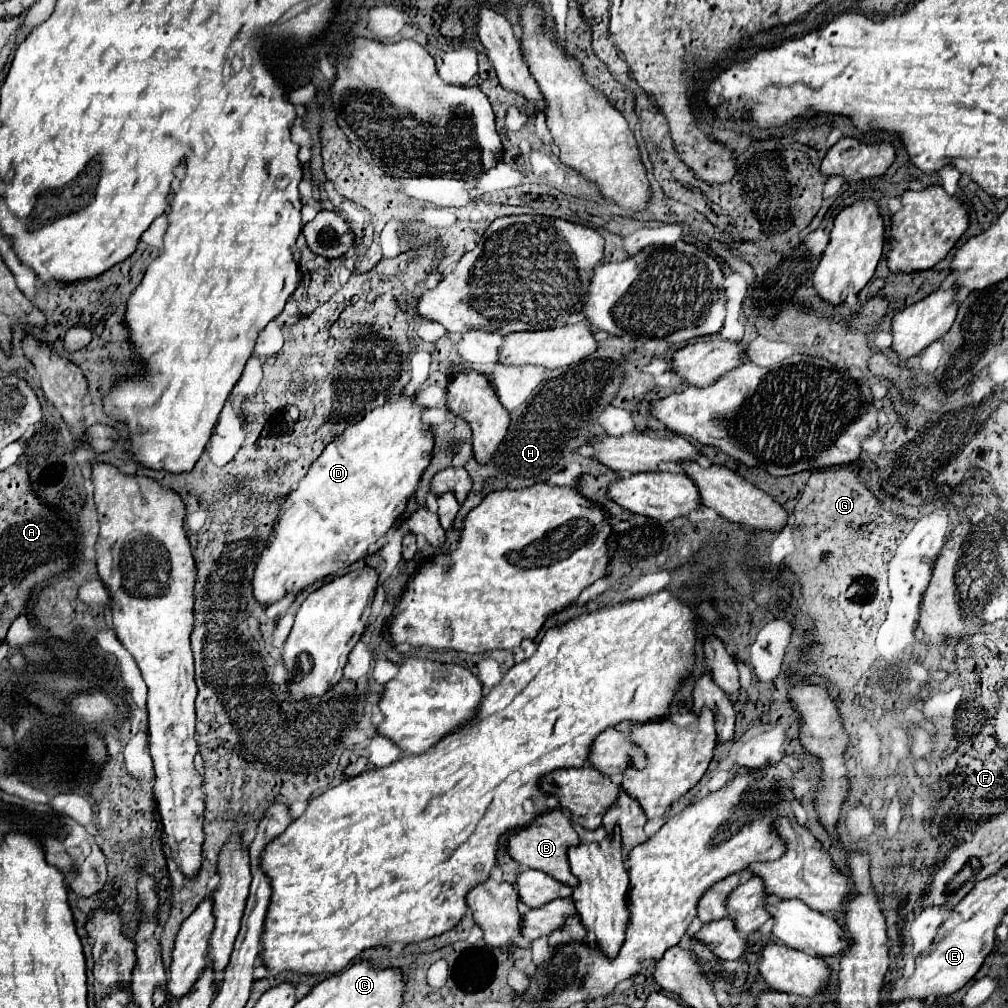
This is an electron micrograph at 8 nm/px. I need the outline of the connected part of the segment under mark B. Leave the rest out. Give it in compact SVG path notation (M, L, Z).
M562 809L542 813L530 825L526 825L520 831L516 831L508 839L508 851L520 865L544 871L550 877L554 877L556 881L562 881L562 883L566 883L570 887L576 887L576 879L574 879L574 875L570 871L570 865L568 865L568 849L572 845L580 845L580 837L572 827L570 817L564 815Z

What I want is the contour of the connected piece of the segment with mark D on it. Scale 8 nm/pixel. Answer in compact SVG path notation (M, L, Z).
M398 395L398 399L384 403L380 409L372 409L360 421L344 429L340 437L322 451L322 455L310 465L306 477L286 497L274 527L274 539L264 549L256 565L256 581L252 579L254 597L262 605L272 605L286 595L286 591L302 591L314 581L340 573L360 557L368 553L368 547L376 543L406 511L410 497L418 491L424 469L430 465L434 449L434 433L420 419L424 407L418 405L412 395Z

